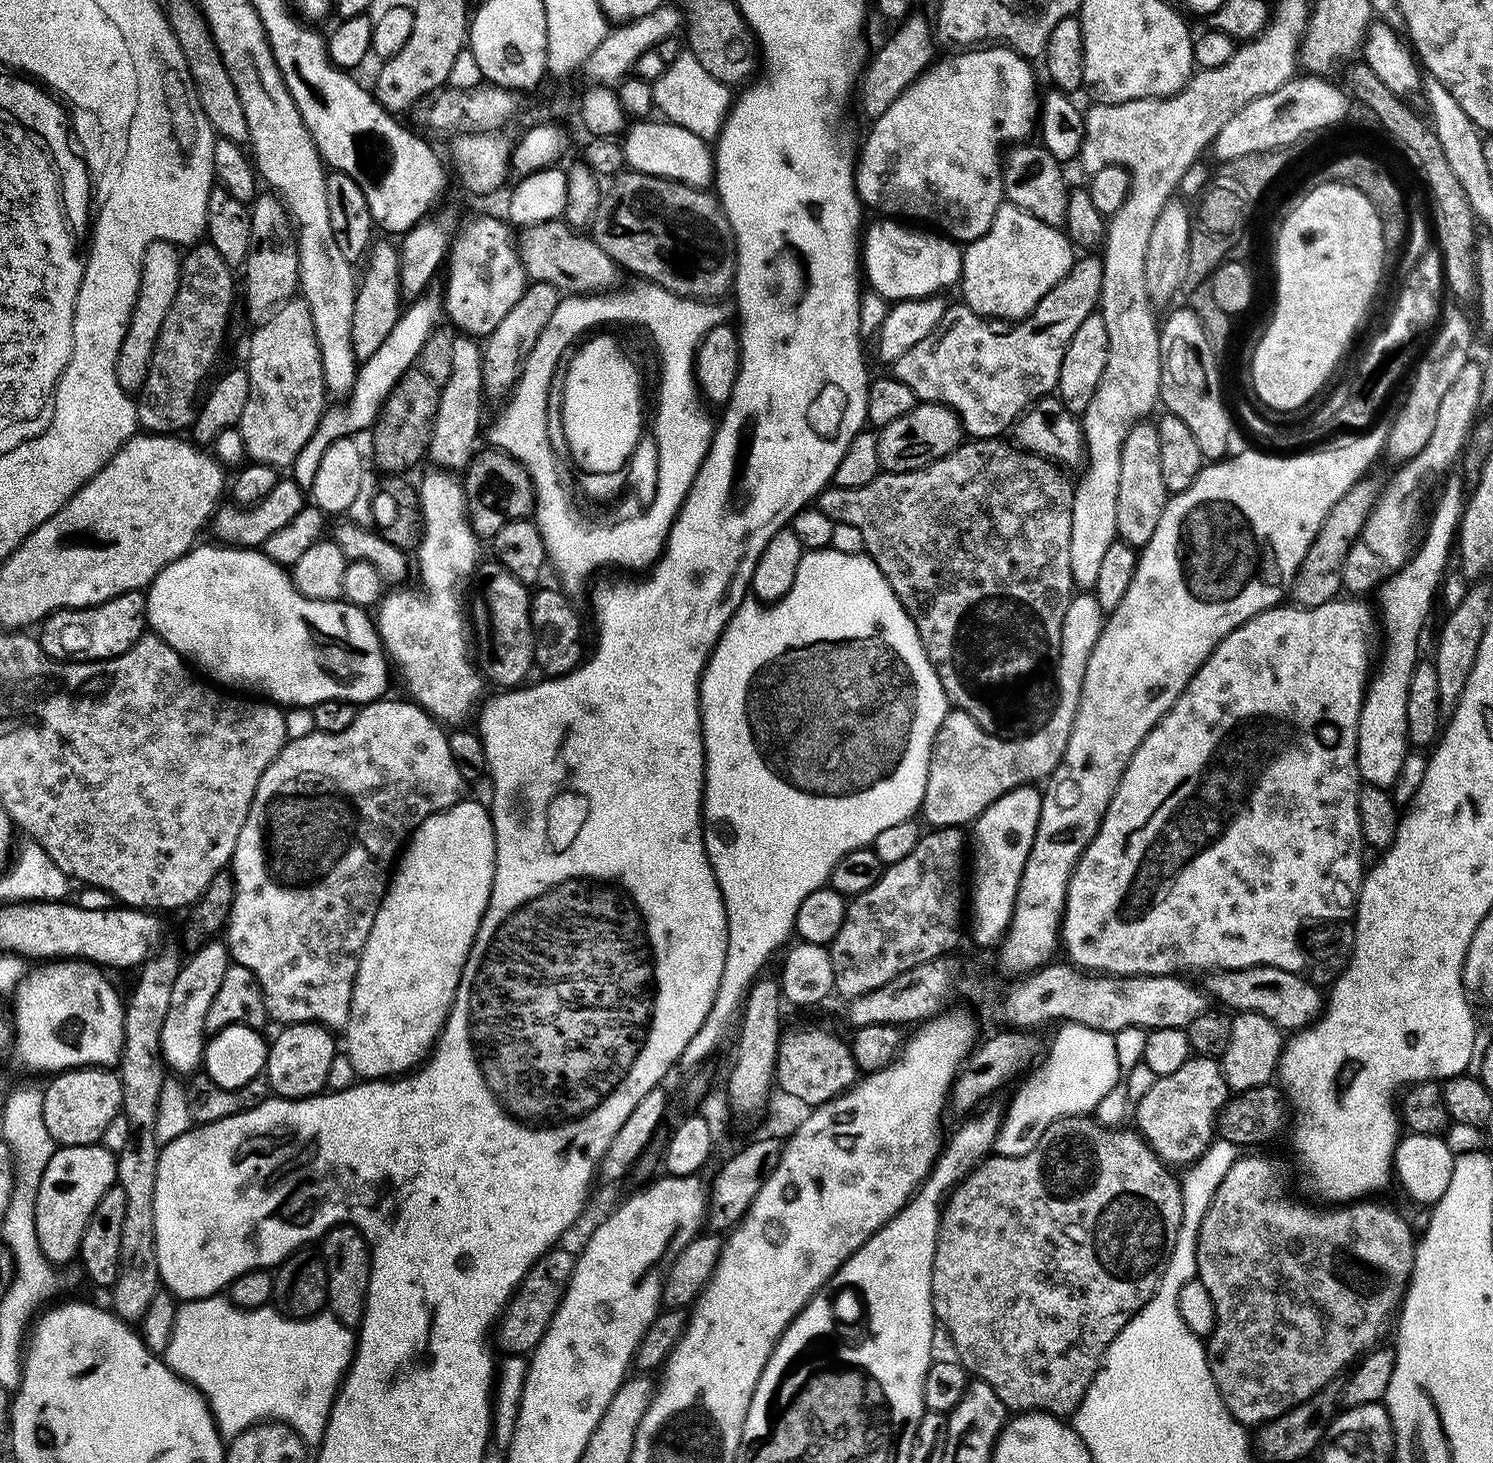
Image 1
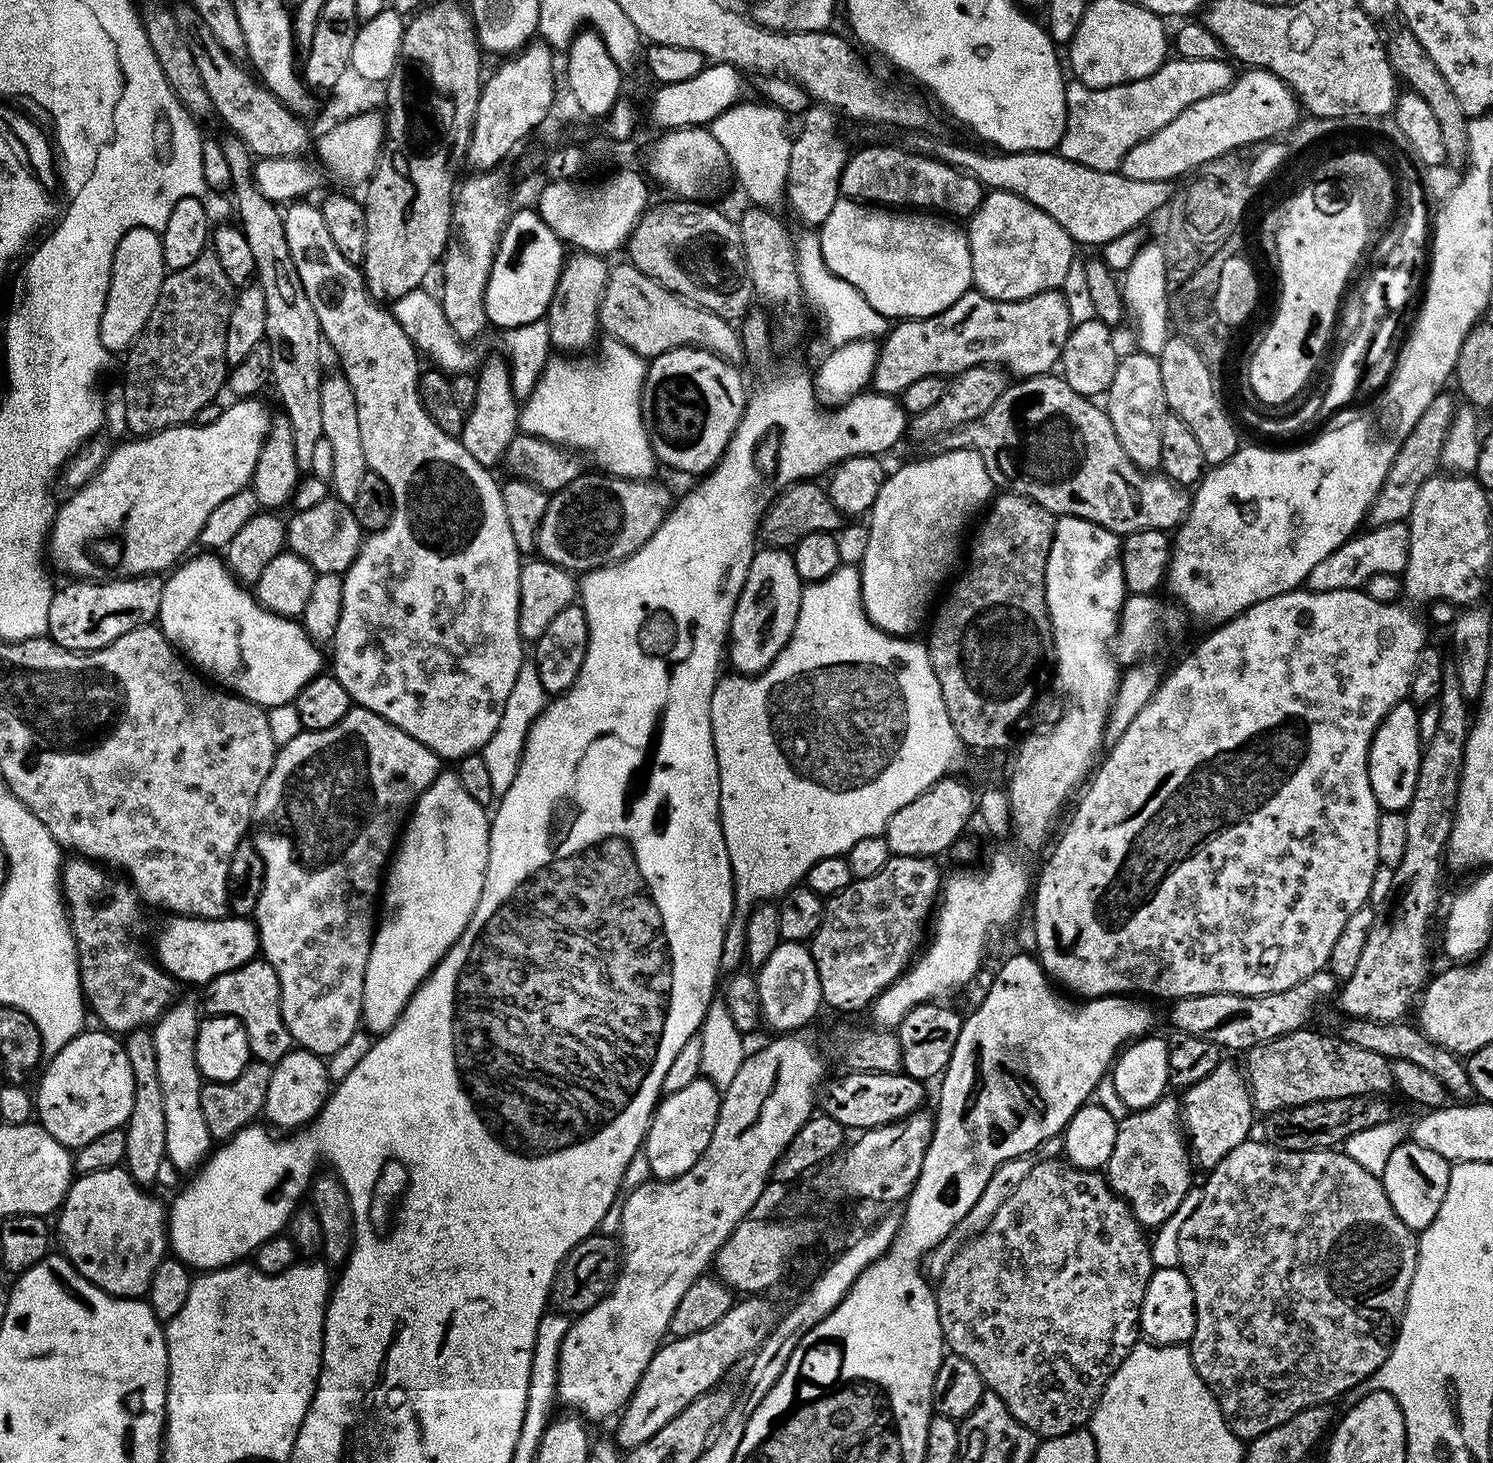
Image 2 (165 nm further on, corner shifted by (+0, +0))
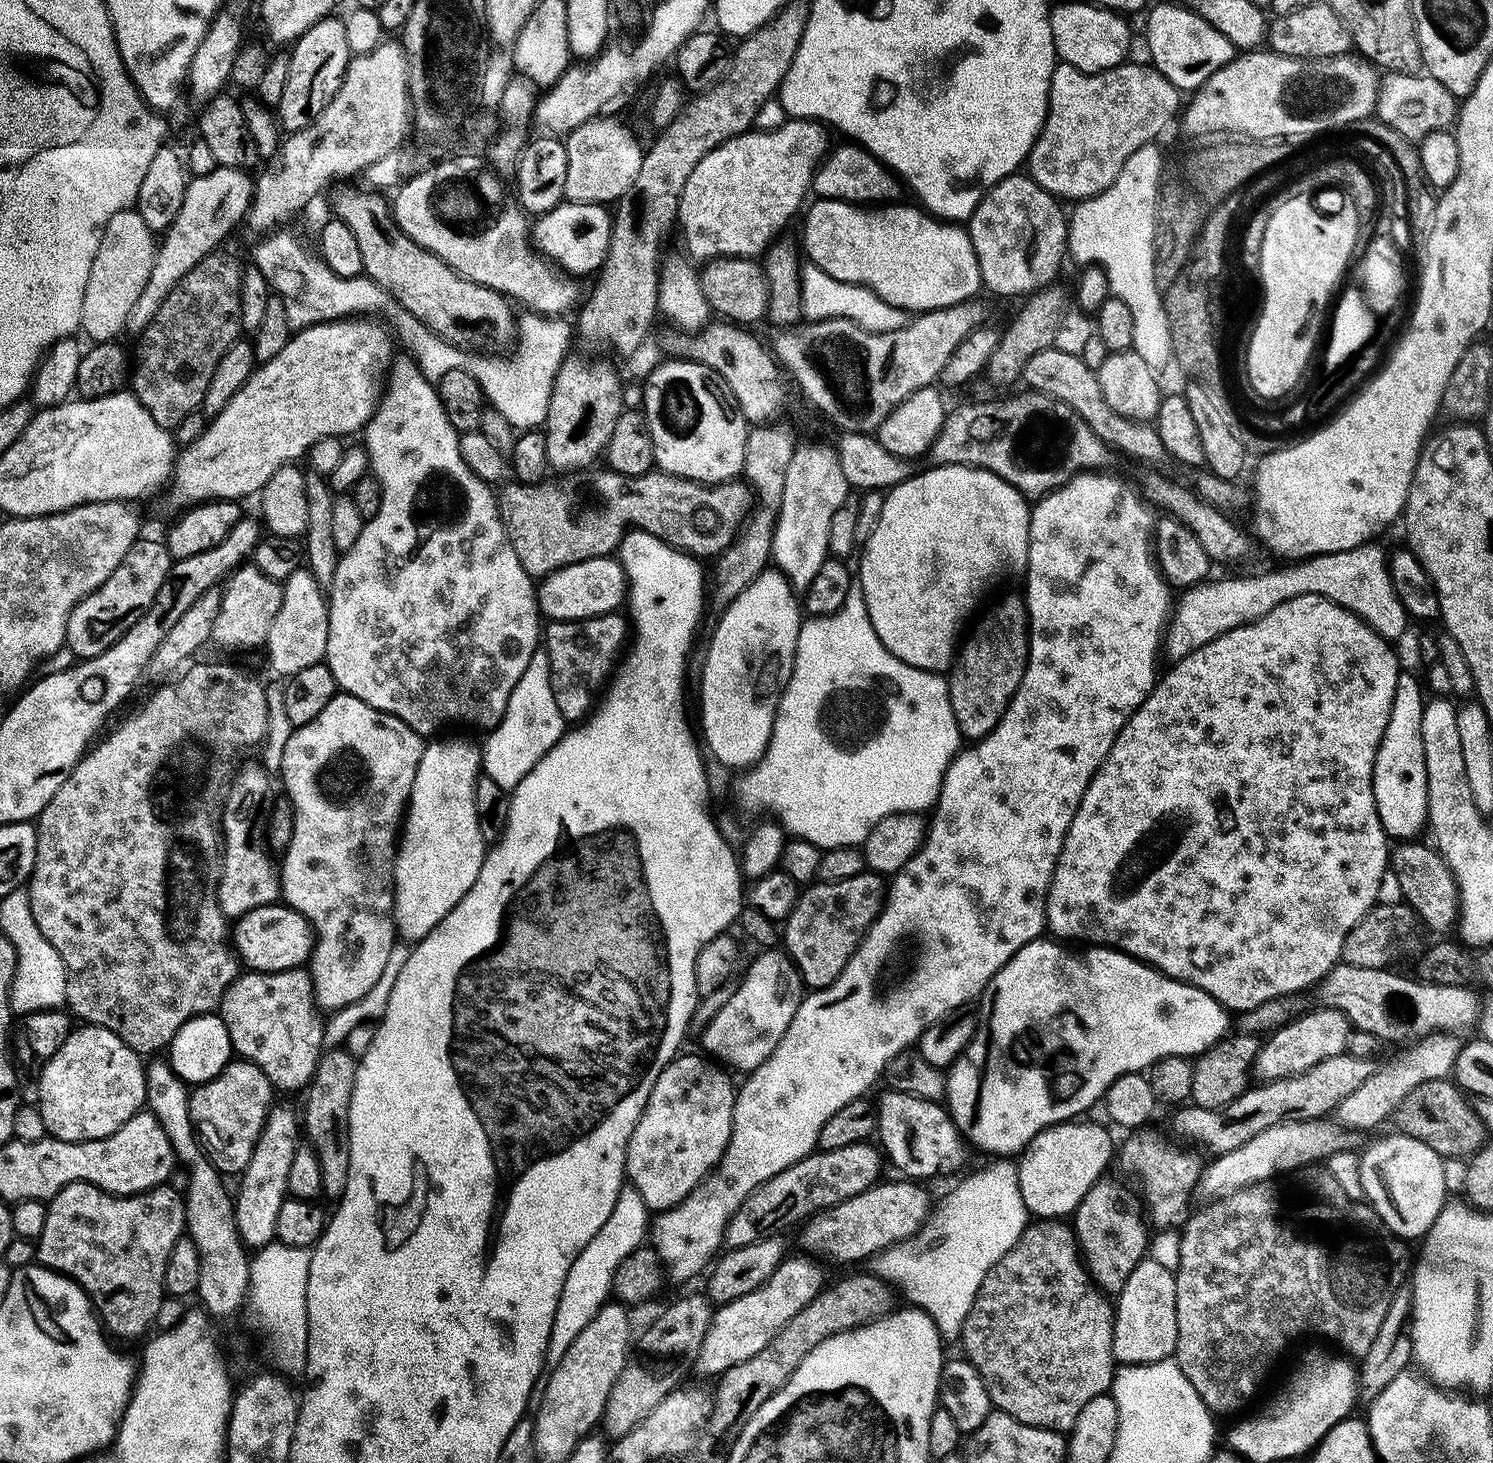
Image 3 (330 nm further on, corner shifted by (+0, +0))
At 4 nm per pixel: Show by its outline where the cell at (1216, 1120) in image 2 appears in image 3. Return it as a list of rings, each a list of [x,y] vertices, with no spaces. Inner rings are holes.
[[[1146,1130],[1137,1131],[1136,1137],[1126,1137],[1124,1145],[1121,1148],[1119,1145],[1118,1162],[1120,1158],[1120,1168],[1126,1175],[1132,1176],[1136,1172],[1136,1180],[1140,1183],[1141,1190],[1144,1191],[1142,1204],[1146,1209],[1147,1219],[1153,1225],[1156,1223],[1157,1229],[1163,1230],[1175,1225],[1177,1223],[1175,1220],[1179,1221],[1189,1211],[1188,1203],[1192,1200],[1191,1192],[1197,1191],[1200,1176],[1206,1164],[1205,1161],[1200,1161],[1199,1151],[1189,1150],[1175,1143],[1167,1144],[1166,1141],[1160,1140],[1158,1133],[1142,1131]]]

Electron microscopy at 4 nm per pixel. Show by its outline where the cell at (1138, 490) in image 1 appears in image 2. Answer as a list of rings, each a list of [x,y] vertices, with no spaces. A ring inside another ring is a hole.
[[[1133,350],[1119,361],[1113,381],[1106,393],[1106,411],[1122,442],[1122,450],[1134,462],[1134,466],[1145,470],[1156,470],[1162,454],[1162,422],[1170,415],[1166,402],[1166,390],[1162,390],[1162,370],[1157,357]]]

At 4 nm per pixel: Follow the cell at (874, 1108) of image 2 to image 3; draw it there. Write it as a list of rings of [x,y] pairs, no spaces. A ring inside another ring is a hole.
[[[884,1090],[884,1093],[880,1096],[880,1104],[878,1100],[875,1110],[876,1130],[879,1143],[882,1145],[883,1155],[890,1161],[891,1167],[893,1164],[900,1171],[897,1173],[903,1174],[916,1182],[928,1182],[924,1180],[930,1179],[931,1176],[948,1176],[951,1172],[956,1172],[963,1166],[969,1149],[943,1103],[914,1098],[914,1094],[906,1094],[905,1092]]]

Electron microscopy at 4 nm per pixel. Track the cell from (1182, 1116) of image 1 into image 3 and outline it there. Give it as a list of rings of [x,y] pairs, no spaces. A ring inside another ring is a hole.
[[[1099,1179],[1096,1184],[1090,1186],[1090,1190],[1086,1191],[1086,1196],[1082,1198],[1071,1217],[1070,1227],[1076,1233],[1080,1255],[1084,1261],[1084,1267],[1088,1269],[1088,1275],[1092,1277],[1093,1284],[1105,1294],[1119,1294],[1122,1286],[1126,1286],[1126,1278],[1130,1278],[1134,1266],[1138,1266],[1149,1251],[1150,1231],[1148,1232],[1149,1225],[1142,1219],[1141,1201],[1137,1197],[1135,1200],[1118,1181],[1108,1179]]]

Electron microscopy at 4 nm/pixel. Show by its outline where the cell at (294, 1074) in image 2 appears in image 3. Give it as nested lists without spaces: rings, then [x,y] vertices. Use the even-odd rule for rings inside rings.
[[[277,1103],[268,1112],[268,1117],[264,1123],[262,1134],[258,1138],[258,1142],[254,1146],[254,1154],[250,1154],[250,1162],[246,1166],[246,1170],[239,1177],[240,1193],[237,1191],[234,1196],[236,1205],[236,1235],[240,1237],[241,1243],[245,1249],[255,1250],[264,1248],[267,1244],[276,1240],[276,1231],[274,1230],[274,1222],[278,1222],[278,1209],[282,1207],[282,1202],[288,1196],[288,1187],[286,1186],[286,1177],[290,1171],[290,1161],[294,1158],[294,1150],[302,1136],[302,1120],[292,1108]]]

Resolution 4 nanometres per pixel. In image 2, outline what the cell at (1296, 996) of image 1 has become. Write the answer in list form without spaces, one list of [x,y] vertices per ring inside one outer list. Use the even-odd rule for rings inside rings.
[[[1352,1018],[1344,1023],[1346,1024],[1343,1030],[1340,1030],[1341,1039],[1350,1041],[1352,1045],[1360,1046],[1364,1050],[1382,1054],[1389,1060],[1409,1060],[1417,1063],[1423,1069],[1429,1070],[1430,1074],[1434,1074],[1446,1086],[1449,1095],[1457,1101],[1466,1102],[1475,1095],[1465,1063],[1455,1053],[1429,1040],[1417,1027],[1411,1027],[1400,1020],[1391,1022]]]

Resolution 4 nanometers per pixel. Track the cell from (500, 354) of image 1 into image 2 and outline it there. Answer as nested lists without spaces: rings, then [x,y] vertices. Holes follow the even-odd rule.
[[[503,355],[492,356],[480,372],[475,373],[477,382],[477,402],[469,409],[464,418],[464,429],[459,434],[460,443],[470,450],[471,456],[485,466],[499,465],[508,454],[512,439],[518,435],[520,408],[518,397],[512,388],[512,370]]]

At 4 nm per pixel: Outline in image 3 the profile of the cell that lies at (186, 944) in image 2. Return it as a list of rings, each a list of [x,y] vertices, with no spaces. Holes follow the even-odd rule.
[[[283,902],[258,906],[231,925],[230,943],[243,967],[254,972],[281,972],[307,965],[317,935],[309,920]]]

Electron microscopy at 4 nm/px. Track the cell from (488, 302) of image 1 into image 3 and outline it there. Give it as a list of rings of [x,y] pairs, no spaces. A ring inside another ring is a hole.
[[[562,202],[554,210],[543,212],[531,225],[531,242],[536,252],[551,261],[557,269],[576,278],[591,277],[599,273],[604,259],[608,257],[612,222],[613,217],[605,205]]]

